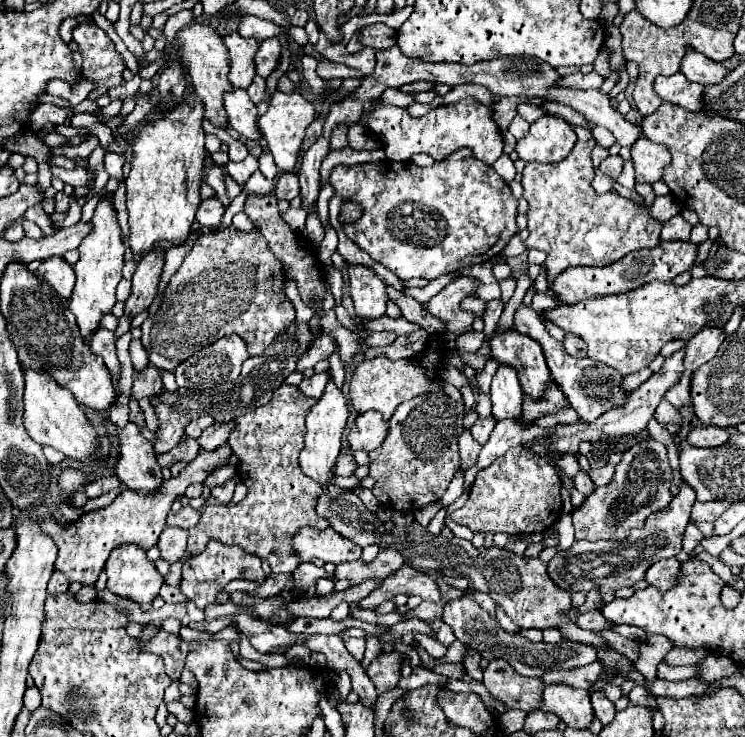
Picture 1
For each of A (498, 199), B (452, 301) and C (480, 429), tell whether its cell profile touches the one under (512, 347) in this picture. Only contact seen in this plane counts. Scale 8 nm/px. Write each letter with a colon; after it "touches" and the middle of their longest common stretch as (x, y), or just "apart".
A: apart
B: apart
C: apart

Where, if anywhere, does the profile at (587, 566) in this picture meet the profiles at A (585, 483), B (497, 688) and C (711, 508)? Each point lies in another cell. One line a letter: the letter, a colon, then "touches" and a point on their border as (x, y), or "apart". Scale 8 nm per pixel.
A: apart
B: apart
C: touches (690, 510)

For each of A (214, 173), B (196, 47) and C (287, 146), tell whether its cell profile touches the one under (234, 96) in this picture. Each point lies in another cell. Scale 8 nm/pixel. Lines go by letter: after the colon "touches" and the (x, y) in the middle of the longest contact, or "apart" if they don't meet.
A: apart
B: touches (223, 105)
C: touches (259, 128)

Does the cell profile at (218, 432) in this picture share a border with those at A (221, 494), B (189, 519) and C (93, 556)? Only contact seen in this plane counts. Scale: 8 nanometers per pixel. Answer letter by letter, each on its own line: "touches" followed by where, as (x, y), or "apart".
A: apart
B: apart
C: touches (214, 449)

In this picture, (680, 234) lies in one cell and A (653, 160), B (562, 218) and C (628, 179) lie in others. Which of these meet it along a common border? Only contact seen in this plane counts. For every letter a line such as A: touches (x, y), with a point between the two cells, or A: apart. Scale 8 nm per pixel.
A: apart
B: touches (660, 233)
C: apart

